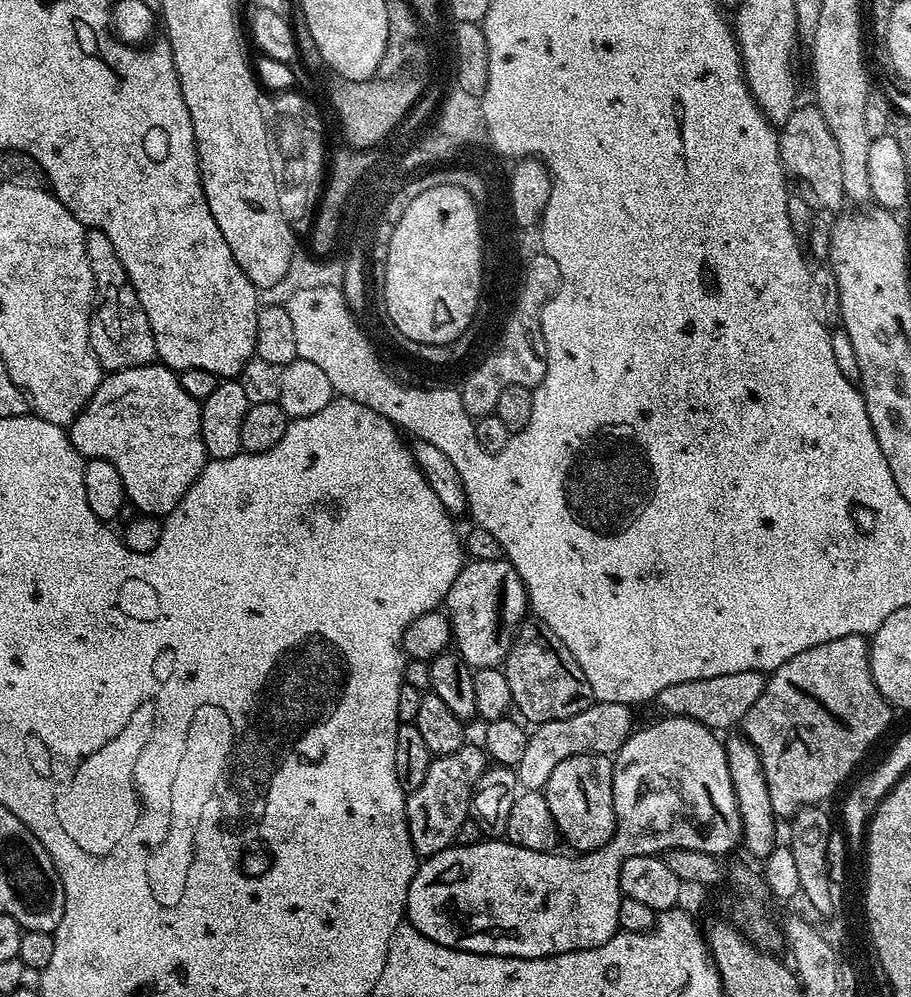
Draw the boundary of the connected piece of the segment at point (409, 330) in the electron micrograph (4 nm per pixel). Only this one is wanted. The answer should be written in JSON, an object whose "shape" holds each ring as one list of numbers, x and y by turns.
{"shape":[[434,186,414,198,393,228,384,267,382,308,397,333,413,344,454,342,475,318,476,307,485,283,484,252,480,249,482,218,472,196,458,186]]}

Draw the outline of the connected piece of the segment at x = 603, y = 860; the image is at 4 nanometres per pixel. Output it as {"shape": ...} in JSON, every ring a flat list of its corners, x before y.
{"shape":[[665,715,657,724,648,724,645,728,637,727,628,740,620,748,612,760,612,789,614,790,614,806,616,807,616,834,608,843,602,845,597,852,581,852,568,854,572,856,555,856,555,851,535,852,526,850,517,844,509,844,504,838,485,838,479,844,462,844,445,846,441,852,427,857,417,867,414,878,408,887,407,923,417,928,423,936,438,942,447,948,457,948,459,952,473,952,483,956,517,956,526,958,542,958,557,956,563,952,577,952,594,946,602,946,615,936,618,922,618,906,622,899,620,890,620,867,625,856,646,856,650,850,667,850,669,848,685,848,691,852,705,852,717,858,723,858,741,843,741,825,739,803,735,798,734,786,731,784,730,768,727,766,727,754,721,737,706,725,699,724,686,716]]}

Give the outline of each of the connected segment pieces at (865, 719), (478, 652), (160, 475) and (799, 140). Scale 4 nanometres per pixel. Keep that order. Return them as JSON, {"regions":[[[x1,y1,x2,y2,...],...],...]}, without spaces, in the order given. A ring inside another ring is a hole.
{"regions":[[[847,636,846,638,834,638,834,642,822,642,810,650,802,650,802,654,794,654,794,658,788,661,794,666,786,666,780,674,770,674,764,681,764,689,758,696,758,700,746,711,742,721,742,735,753,744,761,760,762,770,766,778,766,786,769,788,770,804,773,806,773,814,777,818,791,818,800,808,820,806,827,796,832,796,840,788,840,783,855,770,860,764,860,759,872,748,872,743,883,734,892,720,894,709,885,700,884,695,878,690,878,686,872,677,870,666,870,644,865,637],[790,686,802,686,810,692,814,692,818,698,822,698,824,706,822,710,834,718,830,720,816,720,816,726,812,730,798,730,798,694,790,694],[834,726,848,726,850,732,832,730]],[[506,558,499,560,472,560,465,563,464,569,454,578,443,607,446,609,448,625,452,628,452,644,455,651,468,663,469,668,500,668,520,627,520,621,525,619,529,611,528,592,524,588,518,570]],[[159,362,109,372,72,421,72,444,88,460,105,460,114,466,114,470,118,470,127,503,131,507,133,504,137,513,164,518,176,509,206,463,200,429,200,406,201,401,190,398,190,394,182,390,179,375]],[[799,105,793,109,790,118,781,125,779,139,780,160,785,171,798,177,801,183,810,185,818,195,820,208,827,213,839,213,846,199,842,186,842,162,839,157,838,144,826,126,825,119,815,105]]]}

